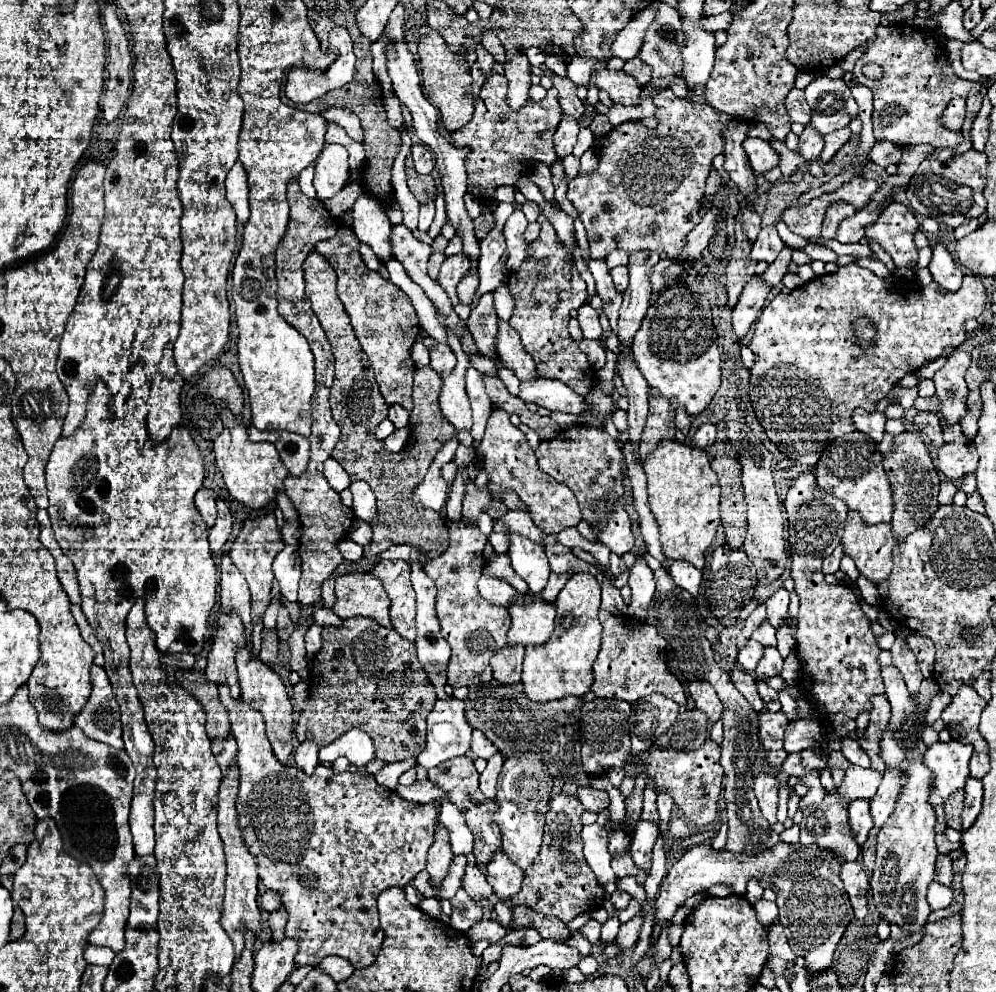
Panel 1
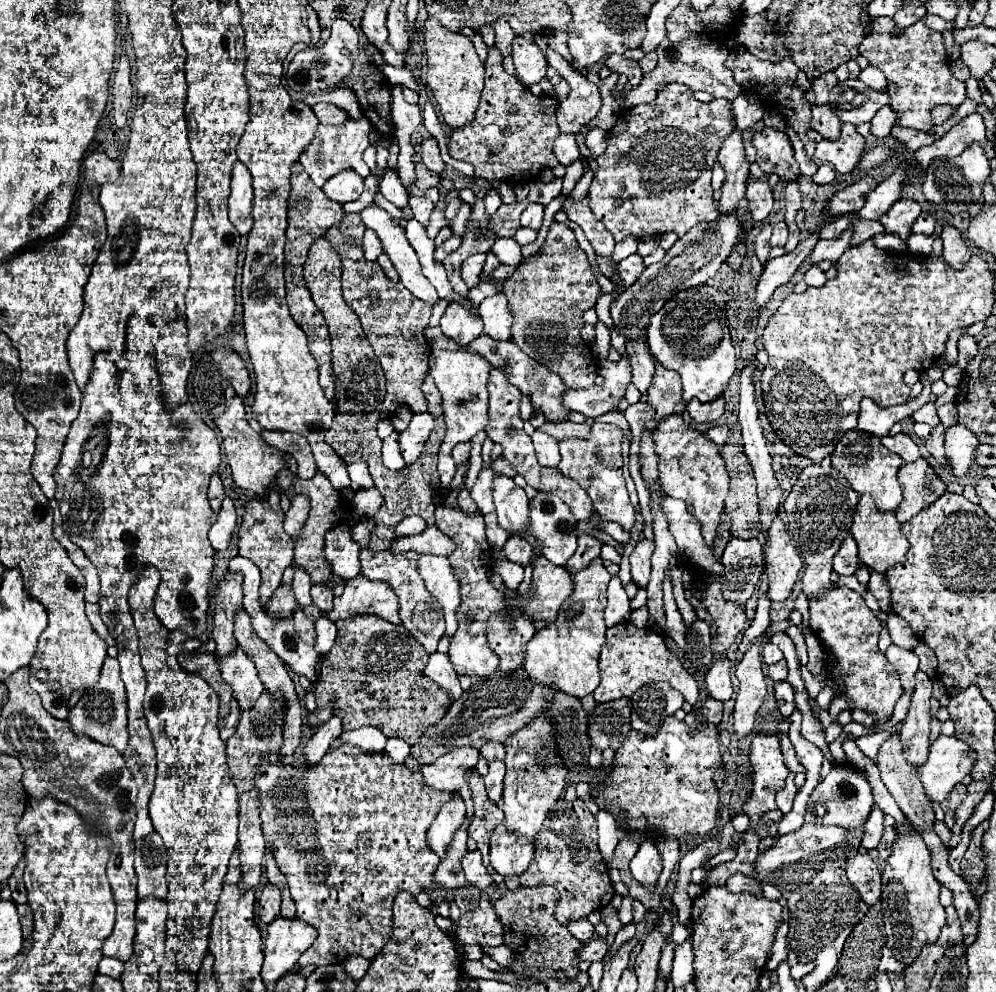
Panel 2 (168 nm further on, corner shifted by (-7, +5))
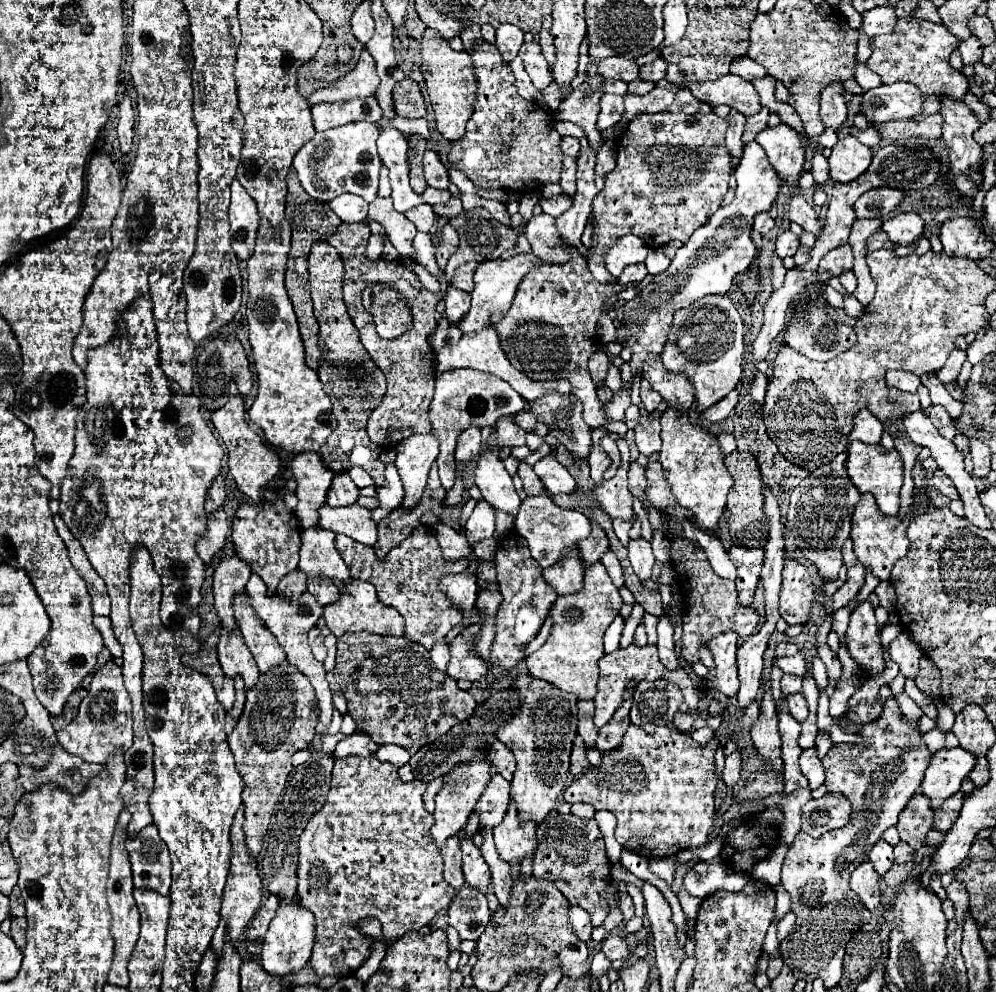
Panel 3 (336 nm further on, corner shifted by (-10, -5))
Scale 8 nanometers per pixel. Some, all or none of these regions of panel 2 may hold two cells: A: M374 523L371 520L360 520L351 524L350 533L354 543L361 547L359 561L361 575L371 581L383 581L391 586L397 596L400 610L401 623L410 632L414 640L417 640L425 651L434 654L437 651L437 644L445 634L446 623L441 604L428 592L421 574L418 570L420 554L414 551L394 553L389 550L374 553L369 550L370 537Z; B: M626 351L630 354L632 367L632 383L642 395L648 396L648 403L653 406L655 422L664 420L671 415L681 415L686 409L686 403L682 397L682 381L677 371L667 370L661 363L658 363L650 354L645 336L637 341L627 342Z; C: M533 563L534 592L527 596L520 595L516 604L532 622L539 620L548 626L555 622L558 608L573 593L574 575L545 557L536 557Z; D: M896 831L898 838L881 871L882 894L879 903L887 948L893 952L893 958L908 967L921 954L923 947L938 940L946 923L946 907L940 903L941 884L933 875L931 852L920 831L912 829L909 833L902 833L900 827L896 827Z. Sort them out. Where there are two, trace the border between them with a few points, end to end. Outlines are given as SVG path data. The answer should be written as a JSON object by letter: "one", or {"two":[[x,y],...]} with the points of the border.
{"A":"one","B":{"two":[[655,360],[653,362],[654,373],[646,394]]},"C":"one","D":"one"}

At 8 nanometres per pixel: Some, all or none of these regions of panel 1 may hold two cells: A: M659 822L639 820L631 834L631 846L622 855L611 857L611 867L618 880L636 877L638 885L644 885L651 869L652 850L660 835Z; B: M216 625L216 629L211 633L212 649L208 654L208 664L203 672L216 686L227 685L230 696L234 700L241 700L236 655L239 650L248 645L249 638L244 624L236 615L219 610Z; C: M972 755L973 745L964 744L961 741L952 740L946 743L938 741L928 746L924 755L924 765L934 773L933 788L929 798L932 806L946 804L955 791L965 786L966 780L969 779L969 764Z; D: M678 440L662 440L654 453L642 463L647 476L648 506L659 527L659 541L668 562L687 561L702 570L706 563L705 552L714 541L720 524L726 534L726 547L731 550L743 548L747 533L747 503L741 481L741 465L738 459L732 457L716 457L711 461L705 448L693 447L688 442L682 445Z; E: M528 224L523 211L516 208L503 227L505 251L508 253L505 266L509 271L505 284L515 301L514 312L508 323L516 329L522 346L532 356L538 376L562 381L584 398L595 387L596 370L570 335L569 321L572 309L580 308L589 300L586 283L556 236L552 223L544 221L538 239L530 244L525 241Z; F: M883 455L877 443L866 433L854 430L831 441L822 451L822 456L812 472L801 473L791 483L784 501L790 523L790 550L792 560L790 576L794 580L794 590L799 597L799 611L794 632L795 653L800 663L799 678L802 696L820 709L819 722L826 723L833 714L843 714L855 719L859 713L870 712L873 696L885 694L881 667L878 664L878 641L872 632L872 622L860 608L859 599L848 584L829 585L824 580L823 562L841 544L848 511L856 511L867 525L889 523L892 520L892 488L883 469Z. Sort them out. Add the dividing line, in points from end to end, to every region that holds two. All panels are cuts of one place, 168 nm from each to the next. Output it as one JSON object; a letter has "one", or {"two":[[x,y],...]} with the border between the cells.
{"A":{"two":[[629,849],[633,862],[638,867],[648,870]]},"B":"one","C":"one","D":{"two":[[711,461],[711,469],[717,476],[720,489],[718,513],[721,523]]},"E":{"two":[[529,244],[524,262],[509,273]]},"F":{"two":[[812,470],[816,484],[838,498],[849,509]]}}

